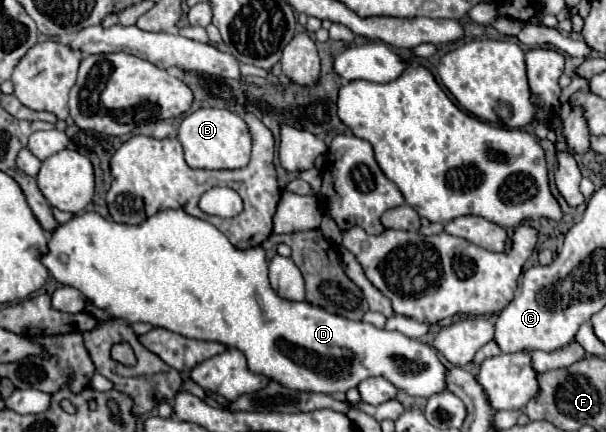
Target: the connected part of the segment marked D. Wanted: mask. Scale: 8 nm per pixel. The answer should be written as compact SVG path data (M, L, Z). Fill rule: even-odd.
M164 210L160 214L154 214L152 218L148 218L146 222L142 222L140 226L124 226L118 222L110 222L106 218L102 218L96 212L84 212L84 214L76 214L68 224L60 224L54 234L48 240L48 254L42 256L42 264L50 270L50 274L66 286L74 286L78 288L94 306L110 312L116 318L124 318L128 322L148 322L152 326L160 326L166 328L170 332L182 334L186 338L194 338L194 340L204 340L204 342L220 342L228 348L236 348L240 350L246 360L248 360L248 370L254 374L262 374L270 380L280 382L282 386L290 388L290 390L300 390L300 392L310 392L310 394L336 394L336 392L348 392L350 388L356 388L362 380L370 378L370 376L382 376L388 382L392 382L398 390L408 392L410 396L422 396L422 398L430 398L432 394L438 394L440 390L444 390L444 370L446 366L438 360L438 354L432 350L432 346L408 338L400 332L388 332L388 330L380 330L374 328L372 324L366 322L354 322L354 320L344 320L336 314L328 314L324 308L312 306L308 302L292 302L286 298L280 298L274 288L268 282L268 264L266 264L266 252L256 246L256 248L248 248L248 250L238 250L230 244L230 240L218 230L214 228L210 222L188 216L184 210Z

